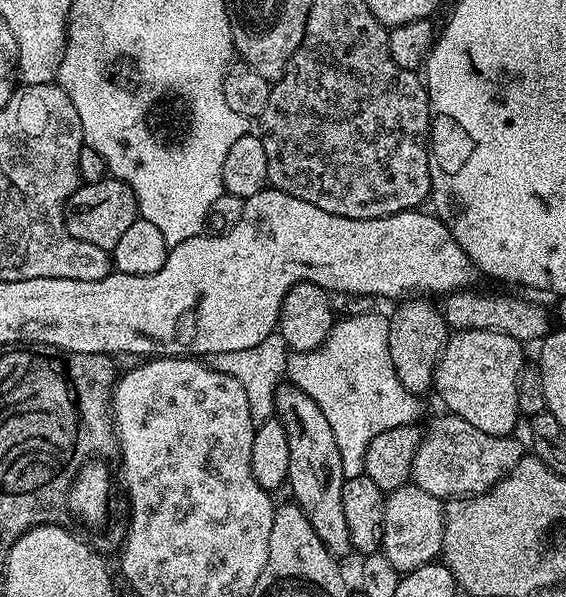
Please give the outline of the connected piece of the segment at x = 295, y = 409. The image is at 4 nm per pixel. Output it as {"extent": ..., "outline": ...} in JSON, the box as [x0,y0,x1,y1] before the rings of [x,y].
{"extent":[275,382,353,558],"outline":[[[291,382],[281,383],[276,390],[275,415],[286,430],[286,442],[290,446],[290,466],[287,487],[292,487],[291,499],[306,514],[310,526],[326,546],[331,556],[343,558],[353,551],[350,542],[350,526],[346,526],[346,514],[342,511],[342,486],[345,476],[342,455],[335,442],[334,430],[310,395]]]}

